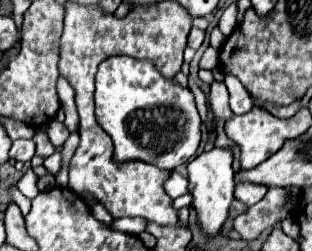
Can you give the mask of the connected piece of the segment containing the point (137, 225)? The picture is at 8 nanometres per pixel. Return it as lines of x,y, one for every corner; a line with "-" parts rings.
115,220
113,228
127,232
127,234
139,234
143,232
147,226
147,220

